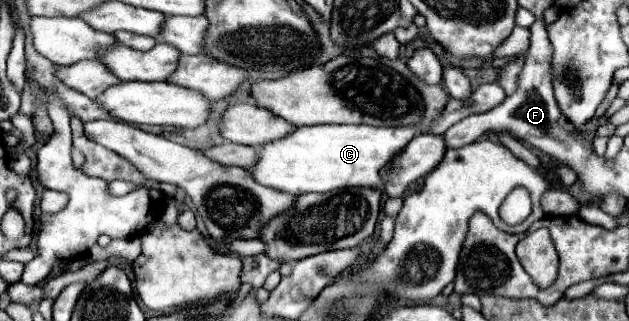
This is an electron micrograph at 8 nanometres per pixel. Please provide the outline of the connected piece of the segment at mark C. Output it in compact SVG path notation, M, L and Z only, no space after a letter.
M298 126L288 136L256 148L254 166L246 168L252 178L268 188L300 196L306 192L330 192L350 186L376 186L384 190L380 168L416 136L412 126L374 128L374 126Z

